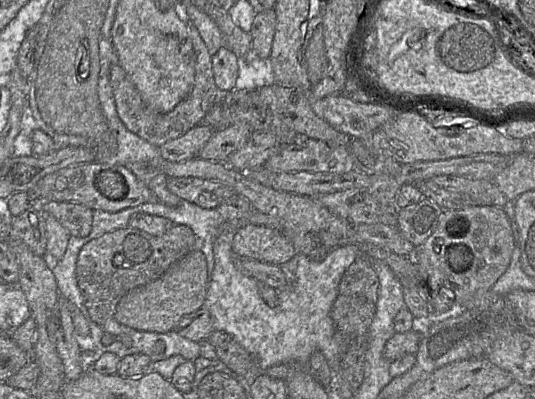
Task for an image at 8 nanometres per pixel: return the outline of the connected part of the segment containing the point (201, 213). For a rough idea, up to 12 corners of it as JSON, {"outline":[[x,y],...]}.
{"outline":[[181,200],[176,206],[143,203],[175,225],[190,227],[194,249],[206,257],[210,282],[214,242],[224,222],[216,208]]}

